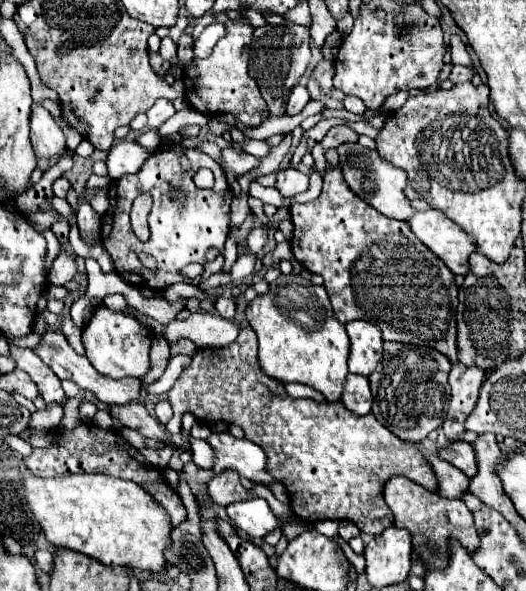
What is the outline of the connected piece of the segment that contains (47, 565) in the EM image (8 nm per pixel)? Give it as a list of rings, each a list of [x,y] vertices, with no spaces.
[[[37,550],[35,552],[35,566],[43,572],[51,572],[53,568],[53,554],[49,550]]]

